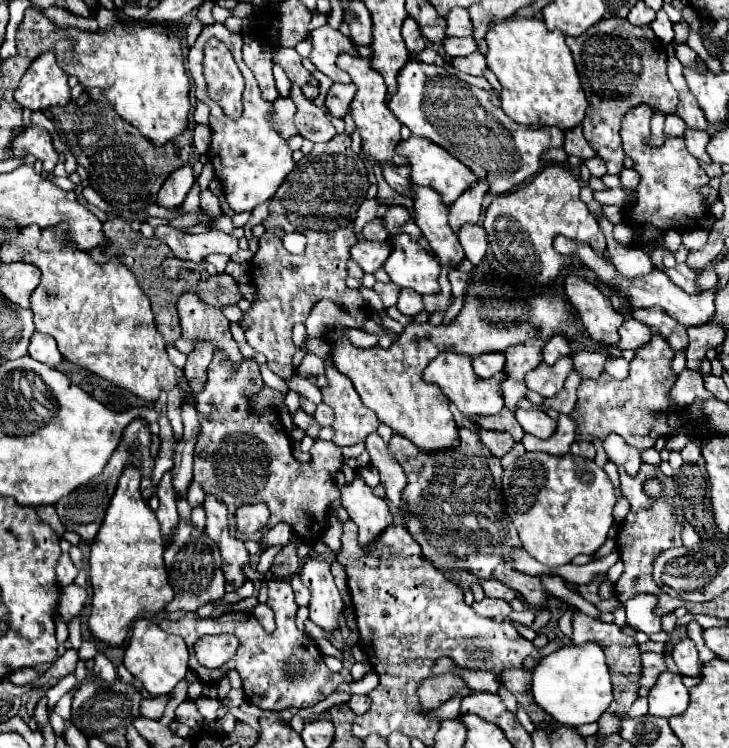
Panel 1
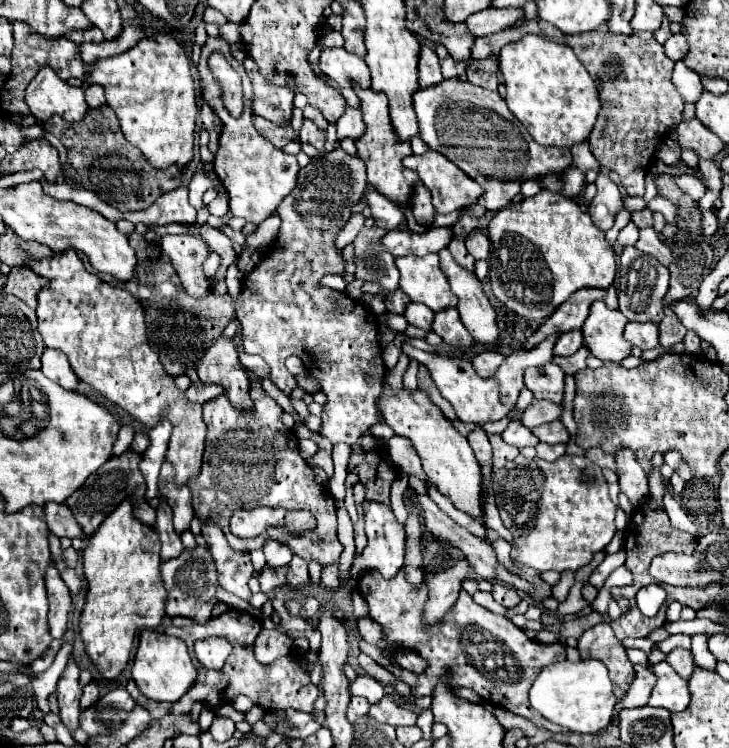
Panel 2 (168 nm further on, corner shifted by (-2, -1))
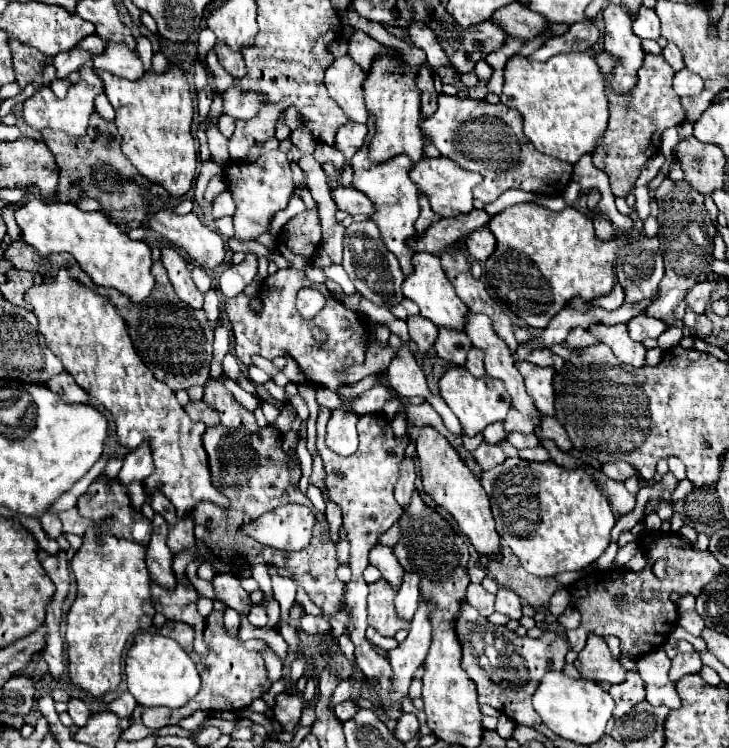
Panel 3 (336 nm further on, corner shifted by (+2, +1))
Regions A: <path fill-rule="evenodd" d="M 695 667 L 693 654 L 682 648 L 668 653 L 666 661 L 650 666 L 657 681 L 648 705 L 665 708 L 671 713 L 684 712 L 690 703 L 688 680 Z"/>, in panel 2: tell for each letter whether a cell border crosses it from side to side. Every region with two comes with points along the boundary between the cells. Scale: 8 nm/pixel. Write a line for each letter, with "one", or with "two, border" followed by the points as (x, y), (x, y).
A: two, border (666, 660), (672, 669), (687, 681)

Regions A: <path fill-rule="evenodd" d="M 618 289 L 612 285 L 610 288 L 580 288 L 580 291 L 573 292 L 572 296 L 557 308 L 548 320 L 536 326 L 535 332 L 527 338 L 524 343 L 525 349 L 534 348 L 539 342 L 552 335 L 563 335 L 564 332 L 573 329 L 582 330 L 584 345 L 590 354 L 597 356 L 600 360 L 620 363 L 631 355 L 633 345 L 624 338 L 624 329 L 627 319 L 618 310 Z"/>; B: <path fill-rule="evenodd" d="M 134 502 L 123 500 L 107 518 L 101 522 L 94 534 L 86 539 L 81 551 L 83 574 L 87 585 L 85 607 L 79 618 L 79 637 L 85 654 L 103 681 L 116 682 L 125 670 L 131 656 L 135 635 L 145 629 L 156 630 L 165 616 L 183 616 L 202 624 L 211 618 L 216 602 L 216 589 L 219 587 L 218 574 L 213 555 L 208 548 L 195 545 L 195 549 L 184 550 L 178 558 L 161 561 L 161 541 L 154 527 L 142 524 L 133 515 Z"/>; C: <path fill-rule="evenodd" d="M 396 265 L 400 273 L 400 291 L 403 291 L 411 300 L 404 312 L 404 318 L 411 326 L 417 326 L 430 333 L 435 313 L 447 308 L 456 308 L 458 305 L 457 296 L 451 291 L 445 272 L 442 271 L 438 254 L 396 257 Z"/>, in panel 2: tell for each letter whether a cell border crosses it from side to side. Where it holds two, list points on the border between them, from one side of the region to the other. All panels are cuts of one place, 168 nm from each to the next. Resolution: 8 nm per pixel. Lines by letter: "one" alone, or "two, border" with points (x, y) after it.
A: two, border (617, 310), (610, 308), (603, 301), (597, 300), (590, 307), (580, 329)
B: two, border (162, 561), (159, 564), (159, 571), (162, 584), (167, 592), (165, 601), (166, 614)
C: two, border (411, 301), (423, 303), (434, 313)

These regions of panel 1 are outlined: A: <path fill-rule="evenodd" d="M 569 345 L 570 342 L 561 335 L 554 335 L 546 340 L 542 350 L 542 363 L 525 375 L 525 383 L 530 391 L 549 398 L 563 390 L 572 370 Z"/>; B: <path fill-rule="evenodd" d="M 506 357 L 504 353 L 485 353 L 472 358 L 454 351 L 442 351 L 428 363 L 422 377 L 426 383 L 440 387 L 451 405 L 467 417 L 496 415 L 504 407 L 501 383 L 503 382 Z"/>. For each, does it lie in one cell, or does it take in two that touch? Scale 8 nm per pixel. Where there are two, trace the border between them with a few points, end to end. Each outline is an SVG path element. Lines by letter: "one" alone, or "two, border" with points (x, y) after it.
A: two, border (569, 356), (559, 357), (552, 364), (542, 362)
B: two, border (472, 358), (472, 369), (481, 379), (487, 379), (500, 371), (503, 372)

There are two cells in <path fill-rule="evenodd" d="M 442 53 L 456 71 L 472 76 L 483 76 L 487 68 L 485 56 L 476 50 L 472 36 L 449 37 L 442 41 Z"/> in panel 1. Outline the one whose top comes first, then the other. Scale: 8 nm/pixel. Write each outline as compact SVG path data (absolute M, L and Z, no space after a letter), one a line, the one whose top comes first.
M472 36L449 37L442 41L441 51L447 58L464 57L476 50L476 43Z
M477 50L467 56L449 58L448 60L449 65L453 66L456 71L467 75L483 76L483 71L488 69L485 56Z

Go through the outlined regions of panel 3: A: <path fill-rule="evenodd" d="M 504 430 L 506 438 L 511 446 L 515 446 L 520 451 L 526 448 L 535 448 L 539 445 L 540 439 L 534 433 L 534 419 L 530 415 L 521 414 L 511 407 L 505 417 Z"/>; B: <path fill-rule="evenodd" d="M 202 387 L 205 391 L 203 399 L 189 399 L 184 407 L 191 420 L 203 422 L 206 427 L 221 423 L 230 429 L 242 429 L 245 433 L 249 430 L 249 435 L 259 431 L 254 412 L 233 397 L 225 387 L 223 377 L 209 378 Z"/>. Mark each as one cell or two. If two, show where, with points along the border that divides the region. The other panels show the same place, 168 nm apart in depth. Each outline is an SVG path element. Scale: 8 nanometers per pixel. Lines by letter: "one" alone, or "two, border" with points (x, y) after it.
A: two, border (533, 433), (511, 431), (506, 435)
B: two, border (202, 400), (216, 410), (220, 422)

